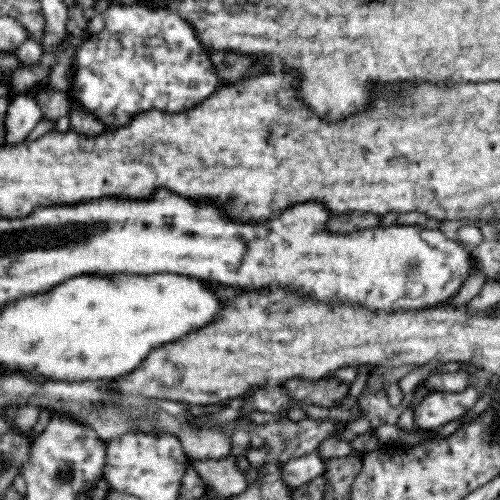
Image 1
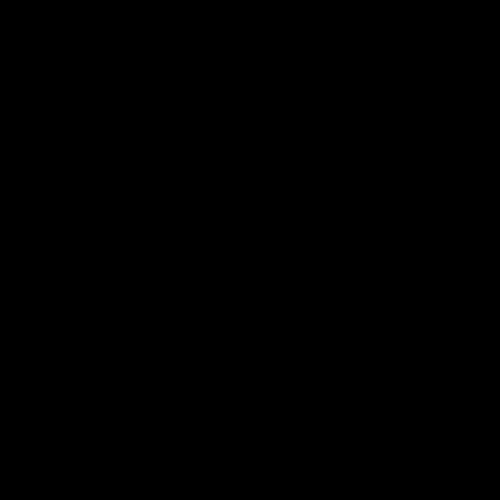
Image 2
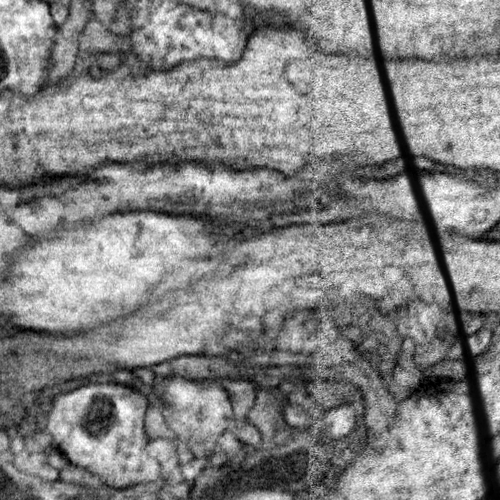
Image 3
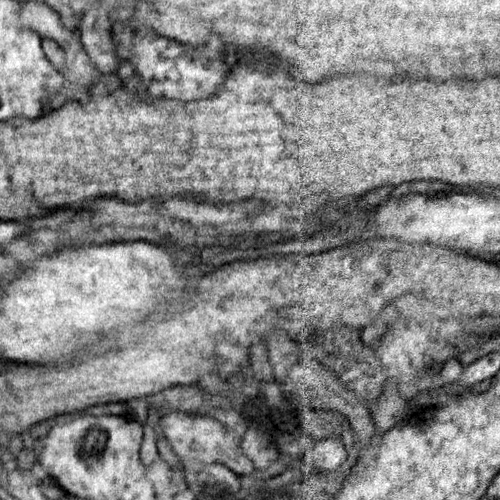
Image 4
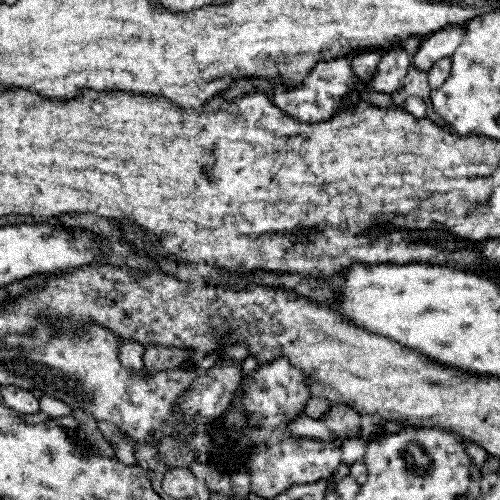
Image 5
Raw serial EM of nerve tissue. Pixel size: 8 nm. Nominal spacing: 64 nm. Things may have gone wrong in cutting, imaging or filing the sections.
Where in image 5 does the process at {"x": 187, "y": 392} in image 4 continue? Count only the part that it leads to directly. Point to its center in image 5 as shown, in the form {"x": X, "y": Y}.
{"x": 345, "y": 422}

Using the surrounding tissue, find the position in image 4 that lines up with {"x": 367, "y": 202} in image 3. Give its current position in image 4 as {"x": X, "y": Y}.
{"x": 351, "y": 232}

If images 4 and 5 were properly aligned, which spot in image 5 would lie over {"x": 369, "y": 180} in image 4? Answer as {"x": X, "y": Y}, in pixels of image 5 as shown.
{"x": 130, "y": 209}

